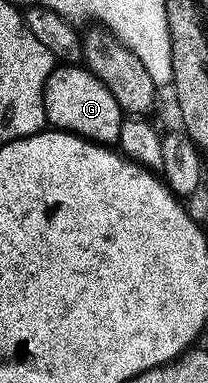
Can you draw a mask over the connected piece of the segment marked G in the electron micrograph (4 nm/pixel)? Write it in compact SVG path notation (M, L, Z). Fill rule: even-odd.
M58 64L45 84L45 120L54 130L74 133L98 143L116 142L123 114L115 95L103 87L103 83L90 69L80 64Z

